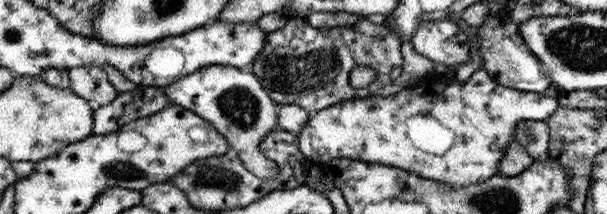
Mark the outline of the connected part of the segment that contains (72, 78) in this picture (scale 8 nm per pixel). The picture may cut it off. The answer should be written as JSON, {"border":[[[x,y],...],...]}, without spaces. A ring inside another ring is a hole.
{"border":[[[87,64],[67,70],[69,86],[73,94],[80,96],[89,103],[91,111],[98,110],[115,100],[119,94],[114,86],[109,84],[106,72],[97,66]]]}

